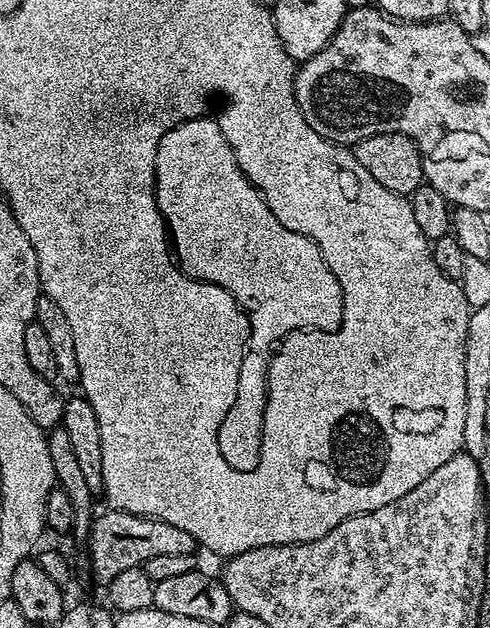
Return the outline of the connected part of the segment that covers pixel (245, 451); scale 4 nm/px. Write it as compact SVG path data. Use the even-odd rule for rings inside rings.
M210 117L189 119L169 131L165 131L165 135L161 135L161 143L157 143L157 159L155 160L155 202L160 215L163 216L169 245L179 268L195 281L204 281L229 291L229 295L233 295L235 302L243 308L243 312L247 315L249 326L247 349L243 352L241 367L237 375L237 395L233 395L233 407L229 407L225 419L221 419L221 427L217 431L217 447L221 451L221 459L225 459L225 463L229 463L229 467L242 473L248 473L259 465L263 450L263 424L265 423L265 407L267 406L267 369L271 366L271 358L279 342L291 333L309 329L320 329L322 333L338 333L343 325L341 283L337 283L337 275L333 275L333 271L329 271L329 263L325 263L317 243L313 243L305 235L297 235L297 231L289 231L289 227L281 227L277 215L273 215L273 211L267 205L267 198L255 188L254 183L241 171L233 147L229 147L229 139L225 139L225 135L221 135L221 127L217 127L215 120Z

